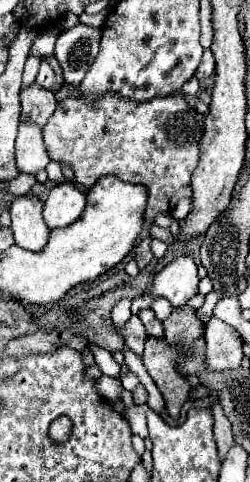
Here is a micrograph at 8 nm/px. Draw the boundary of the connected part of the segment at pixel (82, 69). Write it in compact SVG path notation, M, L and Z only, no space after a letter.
M83 24L59 34L59 40L55 44L55 58L61 66L65 84L81 84L87 70L91 68L91 62L97 56L99 38L99 28L89 28Z

